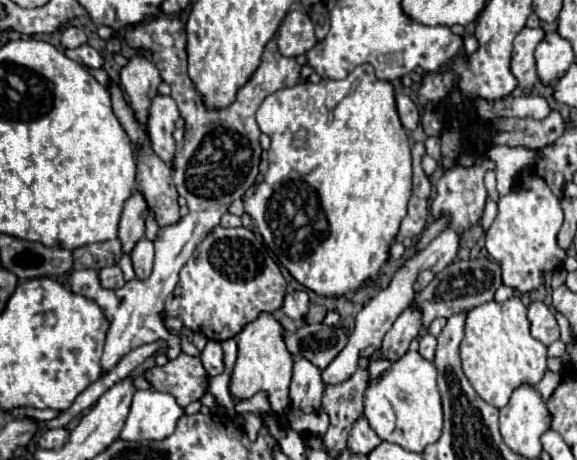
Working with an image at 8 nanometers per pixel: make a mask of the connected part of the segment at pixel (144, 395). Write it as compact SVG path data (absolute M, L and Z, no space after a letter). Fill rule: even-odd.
M136 391L120 437L126 441L160 441L176 431L182 415L184 407L170 393Z

